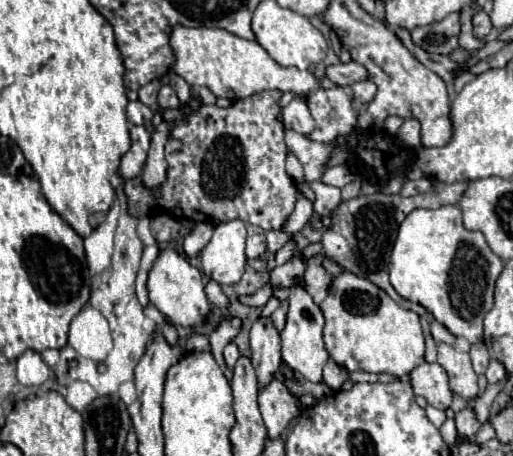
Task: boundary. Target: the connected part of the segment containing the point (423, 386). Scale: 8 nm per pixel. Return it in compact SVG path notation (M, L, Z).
M422 363L410 373L410 385L414 395L422 395L428 405L436 409L448 409L452 403L452 391L448 377L438 363Z

